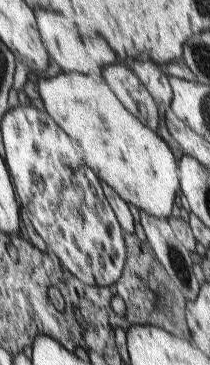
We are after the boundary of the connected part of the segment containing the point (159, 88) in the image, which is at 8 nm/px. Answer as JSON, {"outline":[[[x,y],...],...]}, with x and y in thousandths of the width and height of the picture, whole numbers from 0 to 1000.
{"outline":[[[643,164],[629,192],[643,208],[671,219],[671,230],[700,241],[743,288],[776,285],[790,299],[805,299],[824,268],[819,241],[805,216],[776,203],[757,178]]]}

